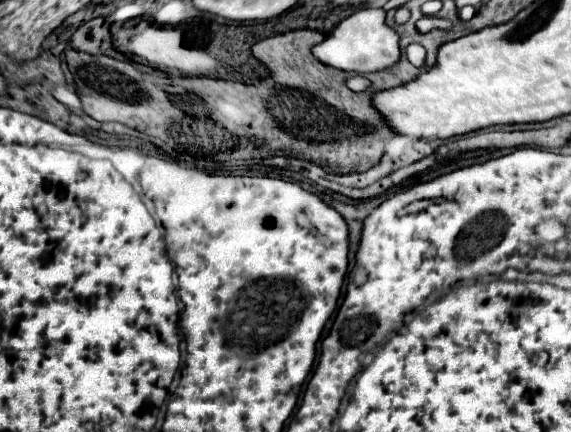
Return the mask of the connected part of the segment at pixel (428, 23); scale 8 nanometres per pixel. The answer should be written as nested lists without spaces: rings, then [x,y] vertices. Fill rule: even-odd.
[[[430,16],[420,18],[420,20],[416,22],[416,28],[418,28],[418,24],[422,24],[424,32],[428,32],[428,30],[432,30],[432,28],[450,28],[450,22],[448,22],[448,20],[438,20],[438,18],[430,18]]]

